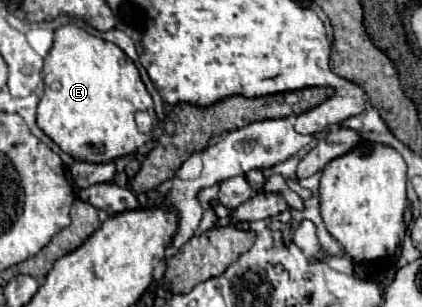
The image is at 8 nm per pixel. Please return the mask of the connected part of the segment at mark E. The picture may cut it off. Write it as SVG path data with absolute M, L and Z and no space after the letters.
M69 22L65 26L59 26L55 30L53 46L45 58L43 66L43 78L45 78L45 94L39 100L37 110L37 126L69 156L75 160L85 162L109 162L119 156L135 152L139 146L147 142L147 134L139 132L135 124L135 112L147 110L153 114L153 100L141 82L139 70L127 56L123 56L121 48L115 48L115 44L107 44L101 38L95 38L87 34L77 24Z

